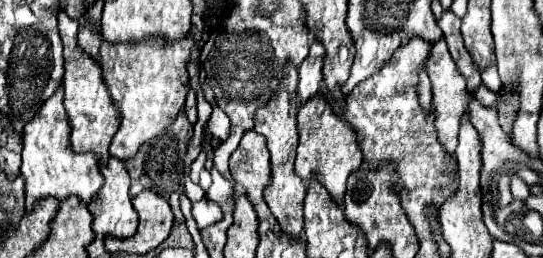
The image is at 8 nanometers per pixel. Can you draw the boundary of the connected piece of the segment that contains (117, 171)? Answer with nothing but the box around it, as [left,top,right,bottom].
[88,157,138,239]

